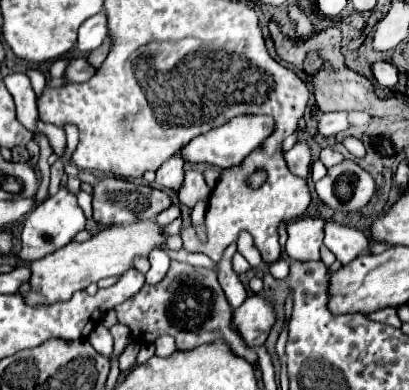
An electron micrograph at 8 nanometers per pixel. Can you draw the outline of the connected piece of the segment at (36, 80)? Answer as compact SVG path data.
M28 69L28 71L26 71L26 75L30 77L32 87L34 87L36 95L40 97L40 91L42 91L42 89L44 89L44 85L46 85L46 73L44 73L44 71L40 71L40 69Z

